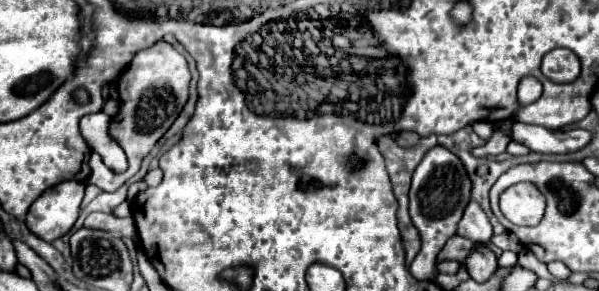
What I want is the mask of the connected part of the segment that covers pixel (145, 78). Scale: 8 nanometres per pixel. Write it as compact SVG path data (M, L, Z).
M157 41L155 45L139 51L119 77L119 113L109 123L109 135L123 147L129 161L129 169L125 173L111 173L111 169L103 163L101 155L91 153L89 165L93 173L89 181L97 181L95 185L102 191L113 192L125 184L127 179L131 179L139 171L143 157L151 151L151 147L171 127L171 123L183 109L189 97L189 81L191 73L185 57L179 55L169 43Z

